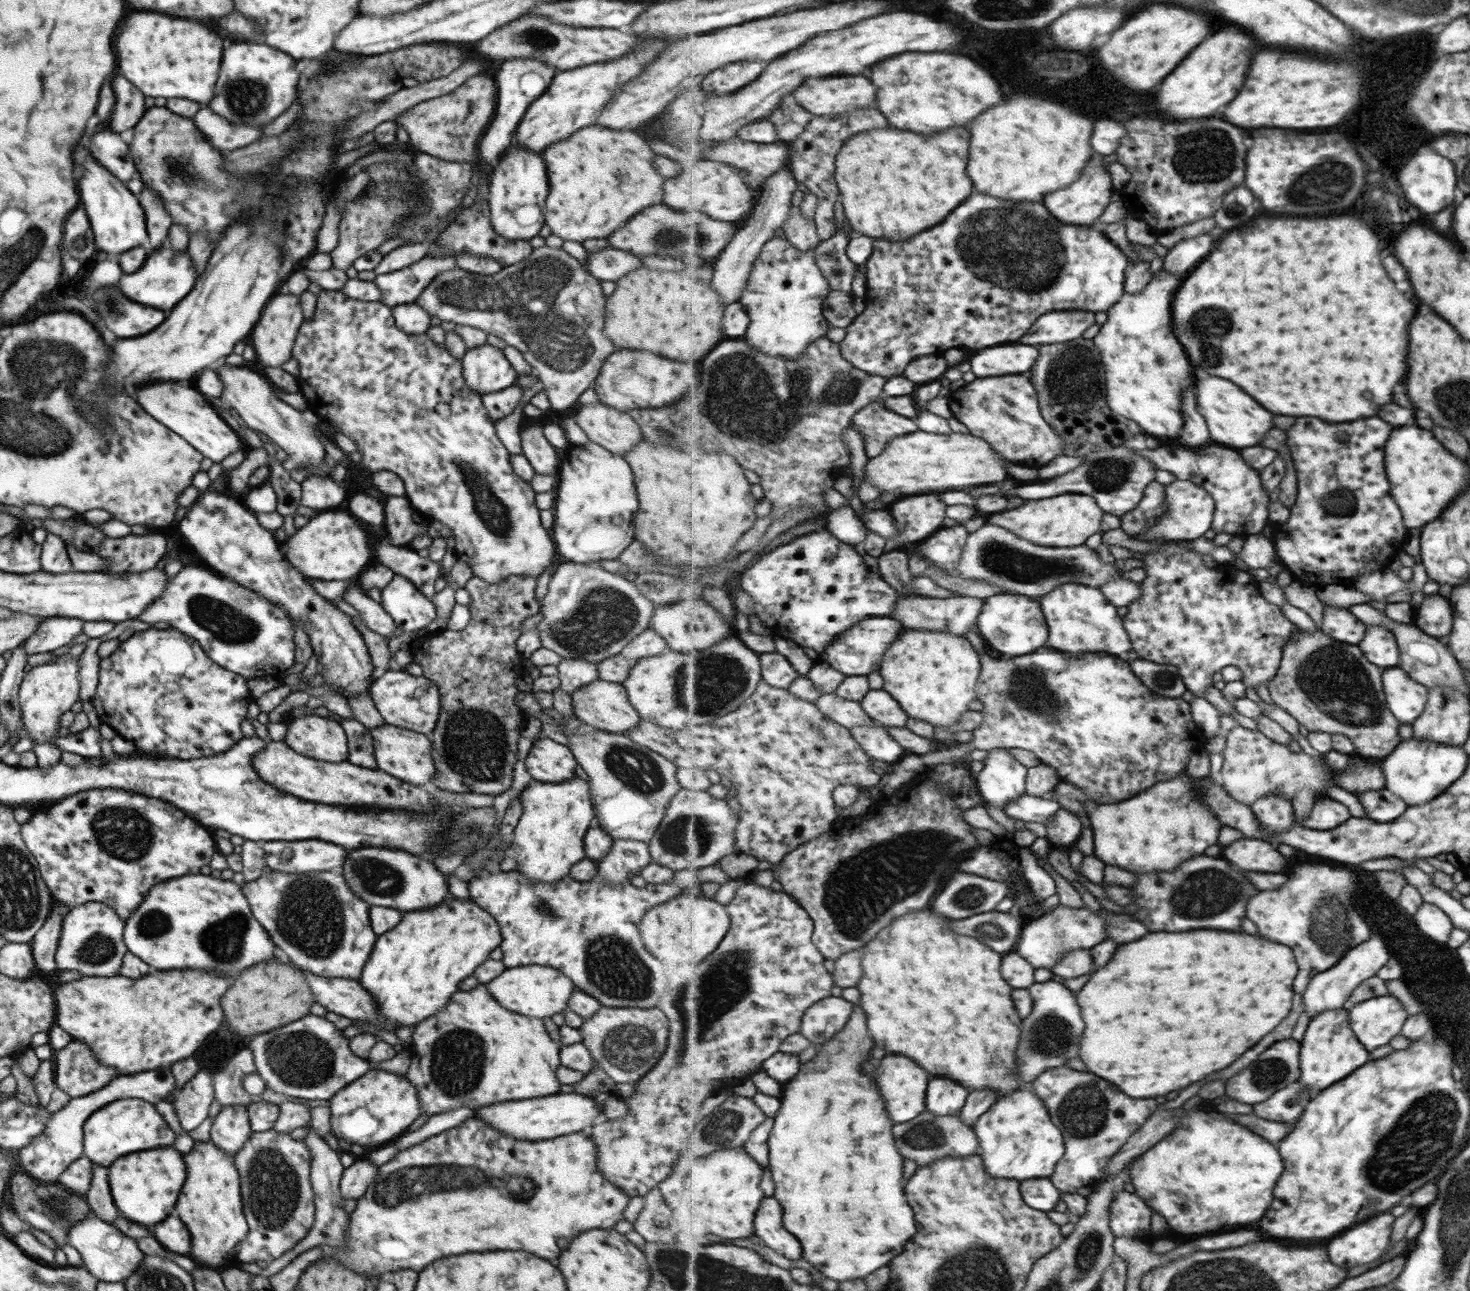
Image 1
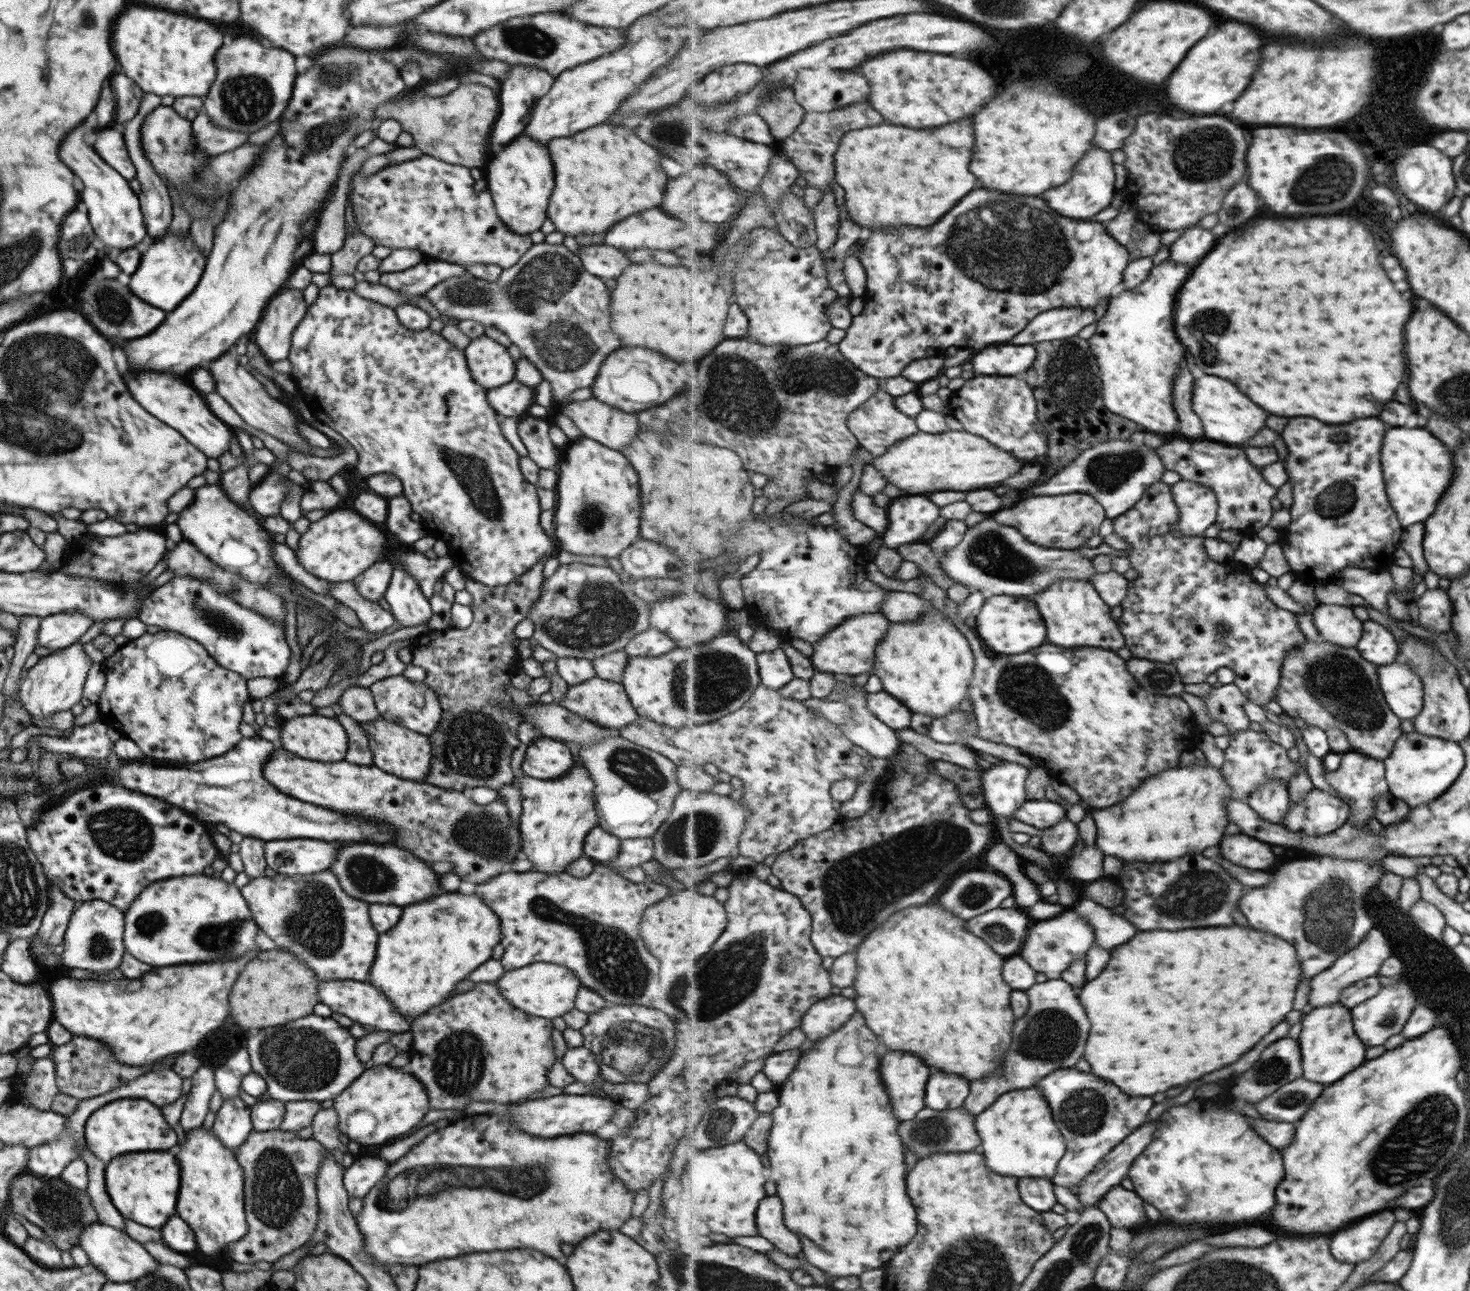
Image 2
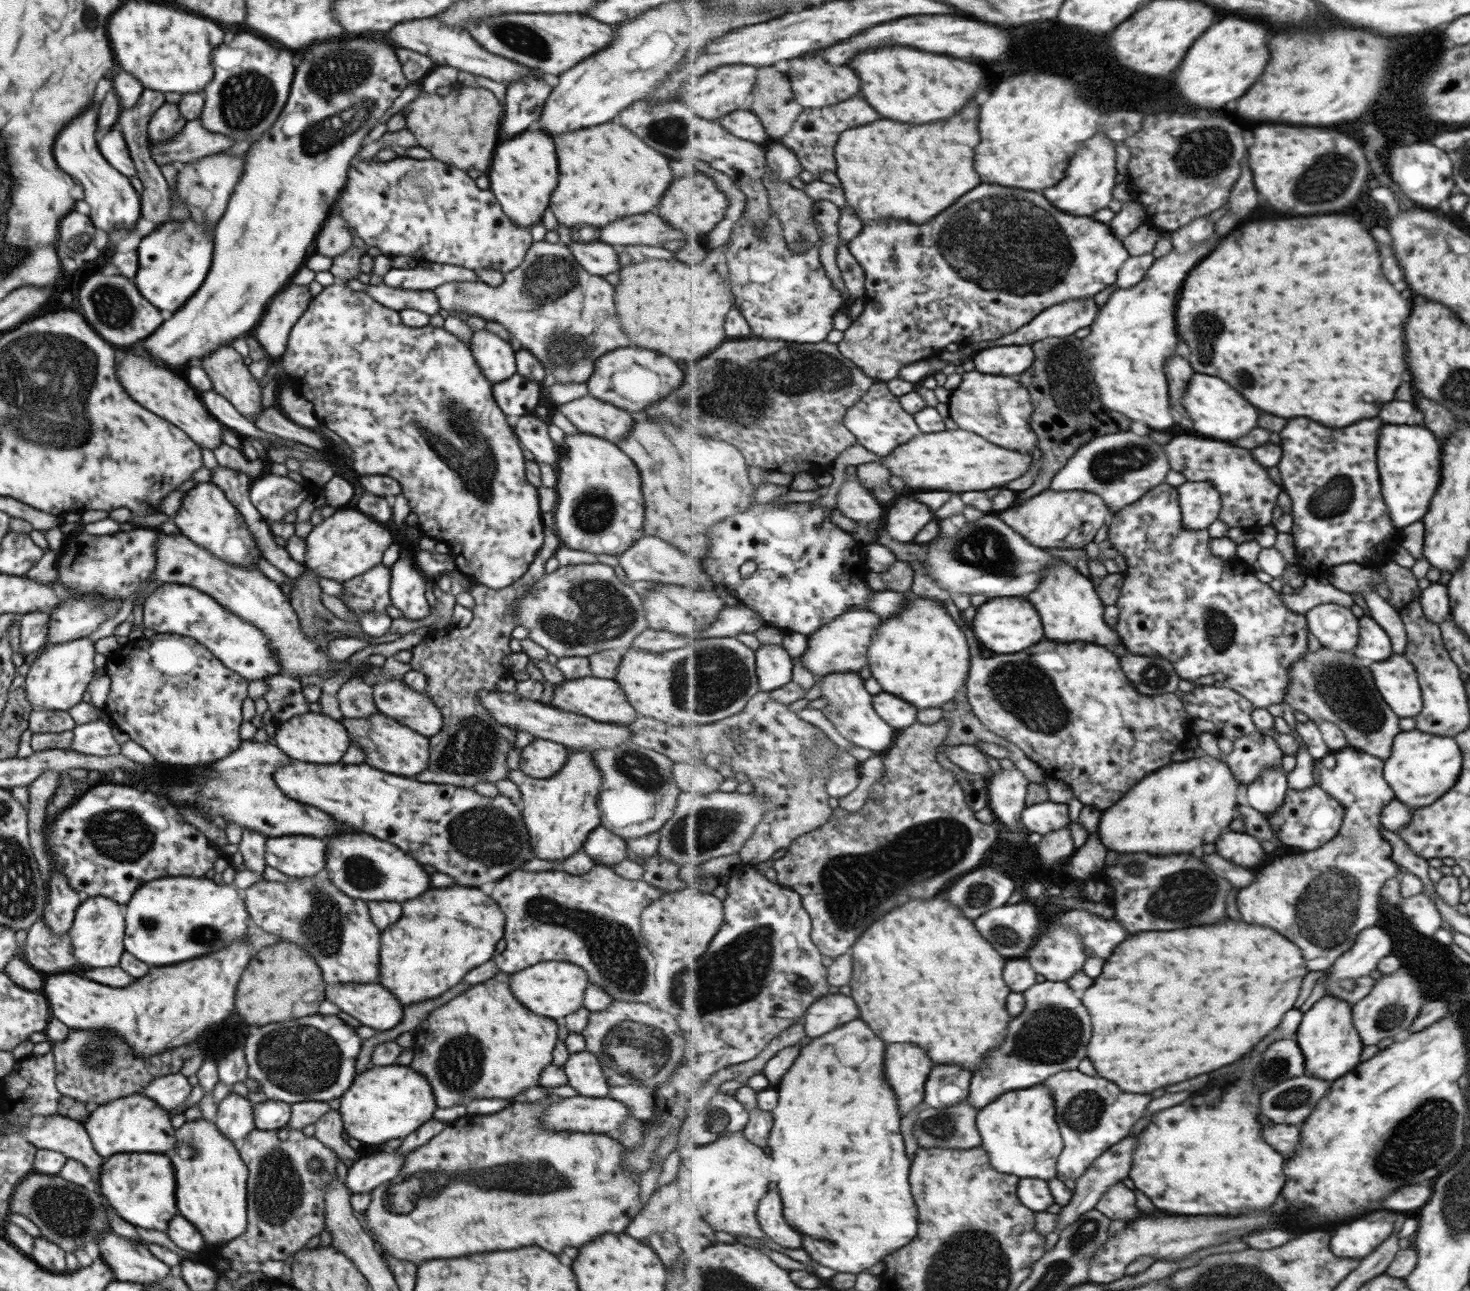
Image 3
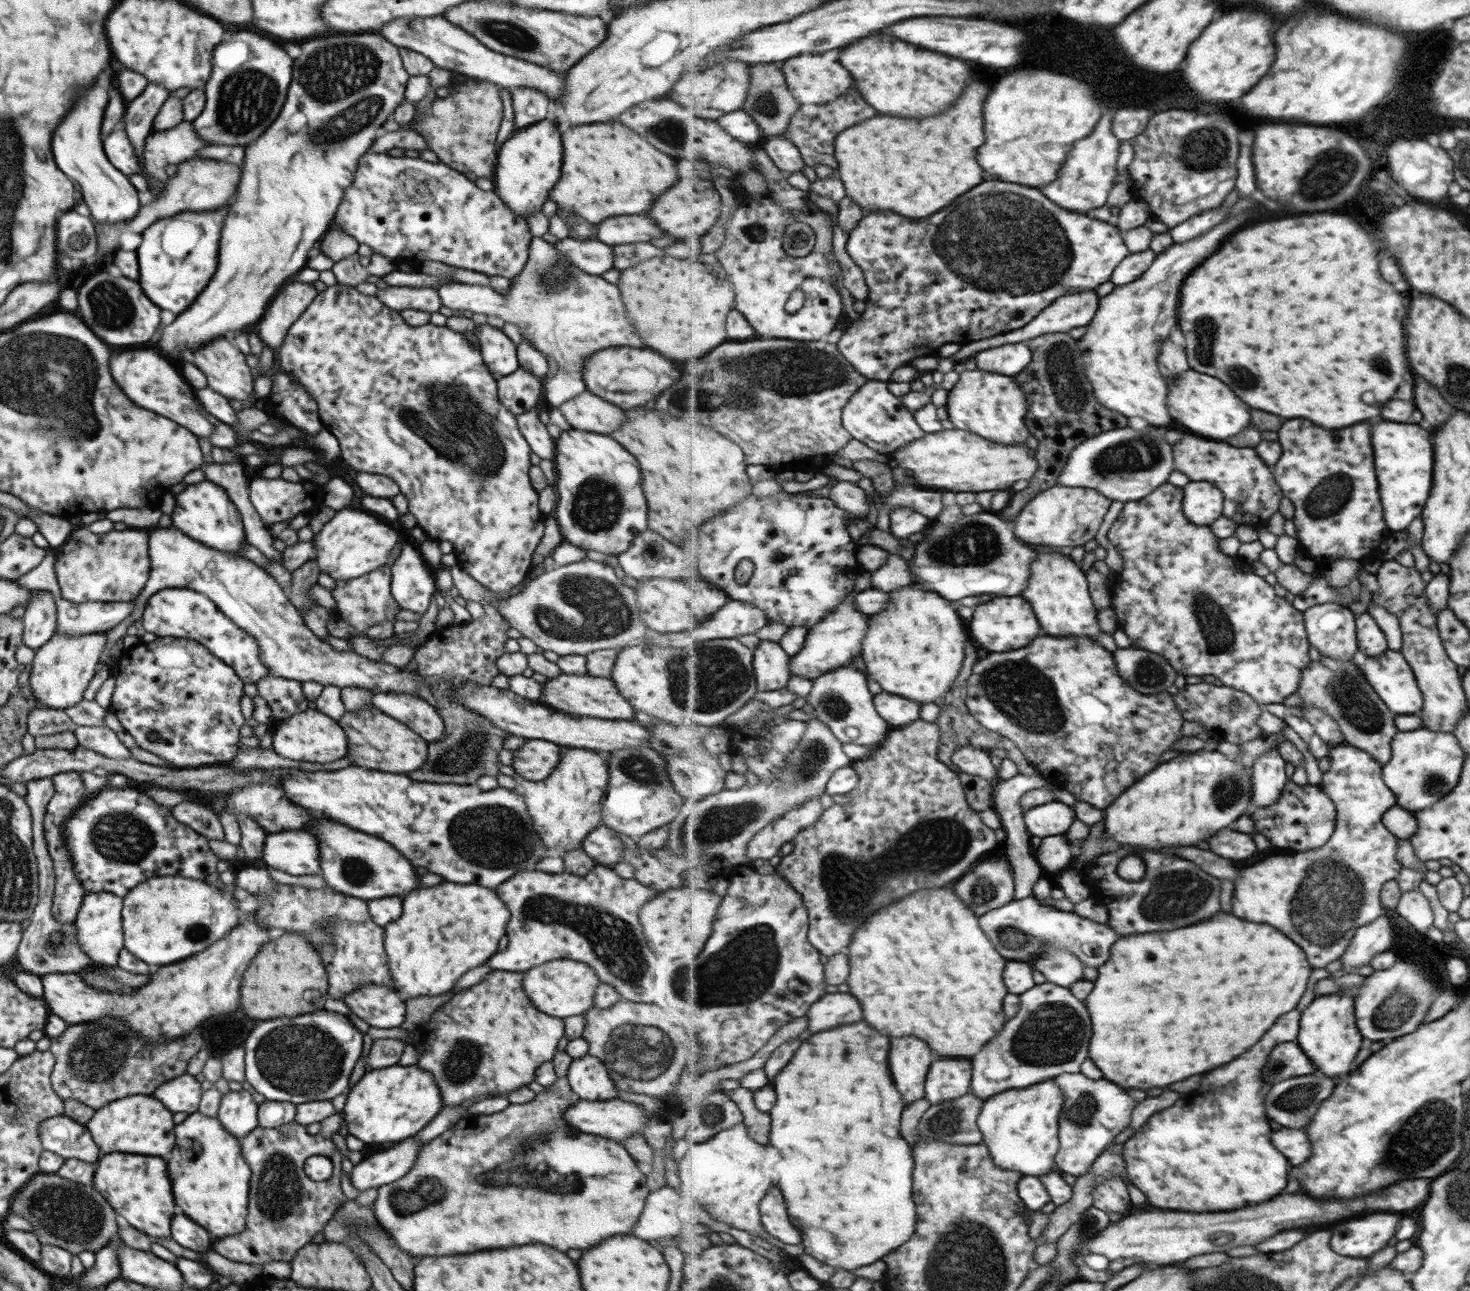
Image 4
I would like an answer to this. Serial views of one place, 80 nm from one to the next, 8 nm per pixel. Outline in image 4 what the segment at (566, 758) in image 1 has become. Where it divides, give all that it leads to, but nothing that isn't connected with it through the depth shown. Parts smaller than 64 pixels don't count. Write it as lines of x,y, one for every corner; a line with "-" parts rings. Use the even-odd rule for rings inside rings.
526,739
517,750
513,750
511,768
521,778
538,782
551,774
551,770
559,762
559,754
559,746
551,742

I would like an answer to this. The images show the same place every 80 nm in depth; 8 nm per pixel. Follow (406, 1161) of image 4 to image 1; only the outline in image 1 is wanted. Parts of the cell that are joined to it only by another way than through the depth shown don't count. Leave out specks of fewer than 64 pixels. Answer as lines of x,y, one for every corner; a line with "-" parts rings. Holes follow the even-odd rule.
356,1158
348,1168
342,1170
342,1178
339,1181
339,1194
345,1199
359,1199
365,1189
374,1181
378,1167
369,1164
367,1160

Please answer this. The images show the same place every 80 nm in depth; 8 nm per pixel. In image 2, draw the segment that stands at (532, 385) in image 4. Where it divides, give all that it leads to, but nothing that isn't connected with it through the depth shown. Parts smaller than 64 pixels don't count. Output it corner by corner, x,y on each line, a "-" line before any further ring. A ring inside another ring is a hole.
513,378
486,391
490,407
501,417
518,417
533,403
534,389

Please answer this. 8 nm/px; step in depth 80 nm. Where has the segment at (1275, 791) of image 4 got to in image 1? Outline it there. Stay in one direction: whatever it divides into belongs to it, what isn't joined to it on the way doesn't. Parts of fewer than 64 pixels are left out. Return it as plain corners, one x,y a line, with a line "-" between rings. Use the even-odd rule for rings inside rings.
1273,792
1273,794
1262,796
1251,805
1251,808
1255,811
1261,824
1270,830
1270,834
1264,836
1265,841
1275,843
1275,833
1286,831
1297,824
1294,805
1283,794

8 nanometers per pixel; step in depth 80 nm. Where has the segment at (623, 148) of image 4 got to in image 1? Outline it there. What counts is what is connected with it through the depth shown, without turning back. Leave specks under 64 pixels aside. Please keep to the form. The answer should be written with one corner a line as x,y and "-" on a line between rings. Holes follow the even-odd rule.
587,126
571,138
547,146
541,156
549,178
549,194
542,209
544,224
549,226
550,234
563,240
607,238
637,210
661,202
663,178
651,168
653,152
629,130
613,132

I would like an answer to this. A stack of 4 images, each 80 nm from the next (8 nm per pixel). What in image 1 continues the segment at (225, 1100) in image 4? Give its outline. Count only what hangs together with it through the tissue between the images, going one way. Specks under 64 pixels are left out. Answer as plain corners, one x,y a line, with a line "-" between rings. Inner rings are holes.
231,1105
220,1108
212,1118
209,1140
225,1156
233,1157
249,1138
251,1130
248,1114
244,1106

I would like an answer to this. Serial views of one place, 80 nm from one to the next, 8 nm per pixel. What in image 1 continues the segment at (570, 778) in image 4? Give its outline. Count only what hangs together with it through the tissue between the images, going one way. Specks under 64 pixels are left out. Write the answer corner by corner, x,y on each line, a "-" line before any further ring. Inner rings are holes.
575,776
563,783
551,784
531,780
521,791
522,813
511,833
509,848
517,855
517,871
536,883
554,883
568,874
570,866
585,858
582,843
585,831
594,822
594,810
589,795
588,782

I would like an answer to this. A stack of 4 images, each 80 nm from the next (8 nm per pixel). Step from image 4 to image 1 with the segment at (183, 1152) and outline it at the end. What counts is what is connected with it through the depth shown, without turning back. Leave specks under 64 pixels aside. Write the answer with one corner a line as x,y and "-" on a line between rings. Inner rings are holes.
210,1140
194,1142
193,1148
183,1154
185,1182
175,1202
175,1212
191,1234
191,1258
207,1269
217,1270
229,1260
233,1247
248,1231
239,1194
239,1173
232,1158
215,1148

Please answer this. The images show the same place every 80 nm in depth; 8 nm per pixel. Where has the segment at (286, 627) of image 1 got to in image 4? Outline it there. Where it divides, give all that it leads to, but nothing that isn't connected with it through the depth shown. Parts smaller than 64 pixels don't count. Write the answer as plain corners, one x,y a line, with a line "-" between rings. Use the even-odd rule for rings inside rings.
162,588
146,600
142,618
145,632
151,632
151,636
194,640
215,659
229,666
245,684
254,684
269,675
269,671
259,663
259,649
255,639
235,626
215,603
200,592
187,588

